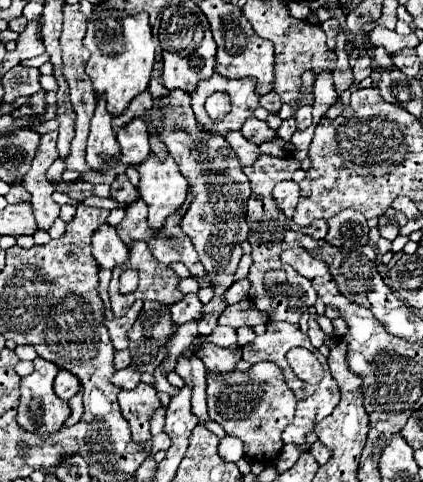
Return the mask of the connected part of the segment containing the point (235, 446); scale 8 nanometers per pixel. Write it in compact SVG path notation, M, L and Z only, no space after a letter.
M223 436L219 440L219 456L227 462L237 462L239 458L243 458L243 446L239 438L233 436Z

